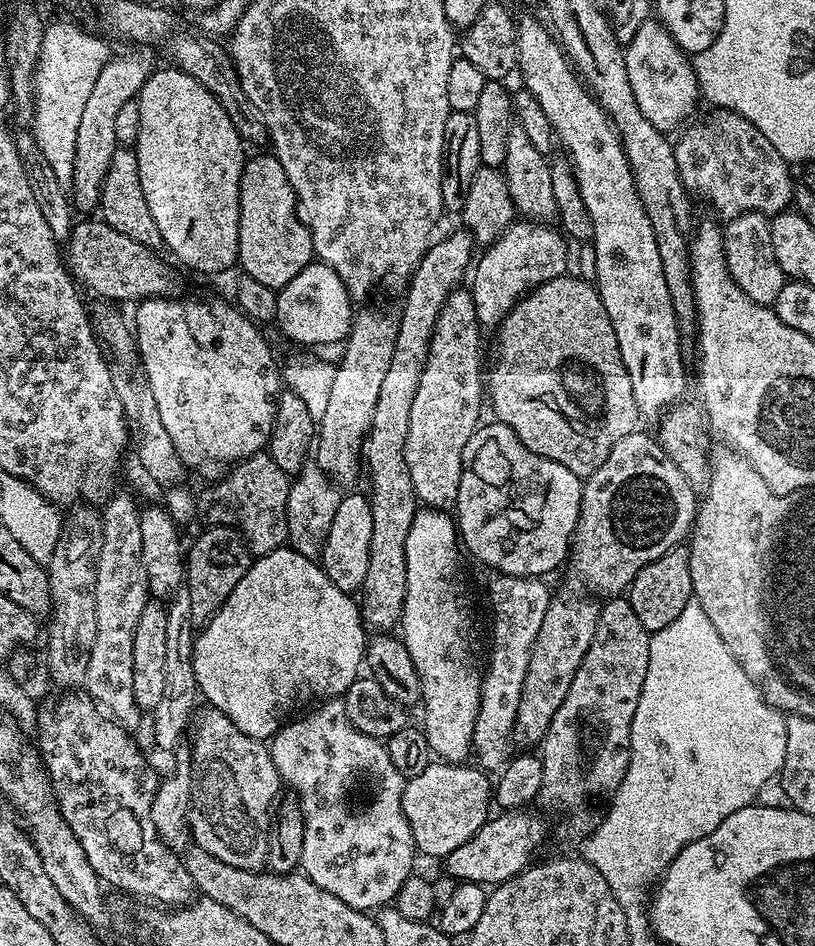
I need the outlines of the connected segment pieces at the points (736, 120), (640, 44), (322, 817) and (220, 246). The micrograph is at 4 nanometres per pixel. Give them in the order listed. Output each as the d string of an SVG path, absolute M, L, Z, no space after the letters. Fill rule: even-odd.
M712 110L701 124L691 124L689 123L680 132L685 131L681 134L680 141L678 139L675 141L674 147L678 174L693 197L701 196L717 212L715 215L724 222L738 218L747 212L761 212L763 216L771 218L780 212L789 211L793 203L793 169L788 161L782 158L782 154L778 154L778 150L774 150L774 146L766 142L762 130L758 130L754 122L742 118L742 114L737 112Z
M654 18L644 22L625 47L624 61L630 88L646 120L663 132L671 132L678 125L681 127L700 102L697 76L693 72L691 59L677 46L663 24Z
M343 699L325 700L308 711L300 714L305 716L289 719L270 741L274 766L281 781L292 787L289 789L299 800L301 814L304 815L305 833L299 867L314 886L322 886L326 894L342 898L346 906L379 910L395 901L402 882L413 875L412 863L418 860L414 834L410 834L410 822L406 822L406 814L402 810L406 778L394 770L385 741L362 734L352 725Z
M175 66L157 67L140 88L140 94L134 103L138 106L138 138L134 145L134 151L138 158L138 178L142 182L142 194L146 194L146 206L150 206L150 218L154 218L154 226L158 226L158 234L162 234L164 248L172 251L182 263L196 272L224 272L227 268L236 268L238 264L238 202L240 201L240 175L244 169L246 151L240 141L240 131L236 123L226 114L226 110L198 82L198 78L190 78L181 68Z

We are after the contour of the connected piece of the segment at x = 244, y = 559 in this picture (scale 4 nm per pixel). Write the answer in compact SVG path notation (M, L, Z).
M221 524L205 527L205 532L192 544L186 552L186 591L190 602L190 614L193 625L200 626L213 619L218 609L225 607L238 582L246 574L246 570L254 559L248 550L244 537L234 528Z

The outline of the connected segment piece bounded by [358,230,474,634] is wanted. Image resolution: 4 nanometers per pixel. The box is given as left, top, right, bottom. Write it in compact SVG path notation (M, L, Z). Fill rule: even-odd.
M466 230L459 231L429 244L420 265L407 281L408 293L398 311L394 354L390 357L378 402L374 402L374 418L362 449L366 470L372 478L370 499L374 530L370 538L370 566L366 566L366 578L358 599L361 618L376 634L391 633L395 629L392 627L404 616L404 603L410 600L410 550L406 546L406 537L412 529L418 501L410 466L406 466L406 430L410 430L410 409L414 406L414 394L418 394L418 382L422 382L422 370L426 370L438 314L448 295L457 291L463 280L465 283L474 264L472 235Z

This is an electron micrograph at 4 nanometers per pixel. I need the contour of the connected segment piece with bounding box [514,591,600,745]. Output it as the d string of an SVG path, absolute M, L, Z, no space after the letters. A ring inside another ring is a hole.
M560 592L557 596L555 593L549 599L546 618L542 618L538 638L534 638L530 666L526 670L522 698L518 702L514 733L517 745L539 745L543 741L558 706L562 706L570 690L570 682L574 682L574 674L578 674L578 666L582 666L582 658L586 658L586 650L590 650L590 642L594 642L600 604L591 595L580 592Z

